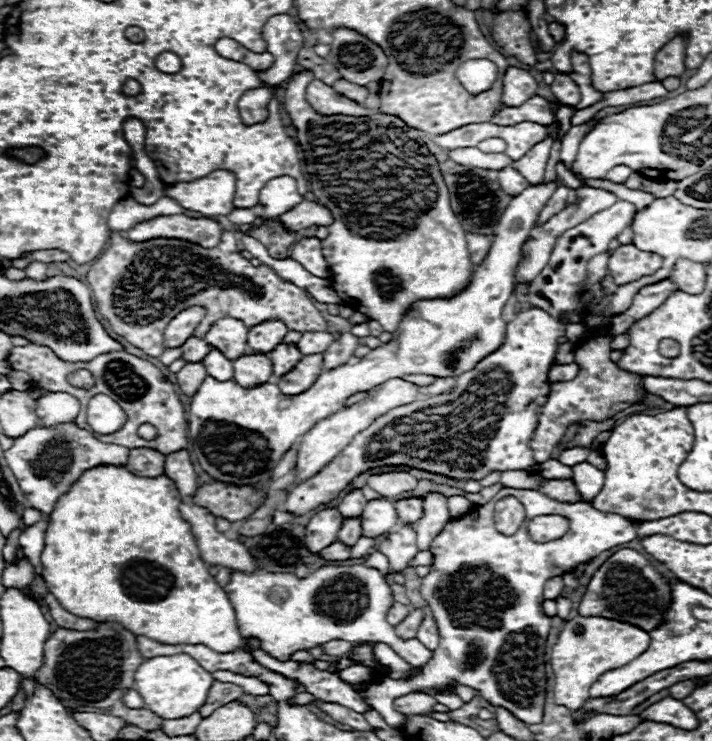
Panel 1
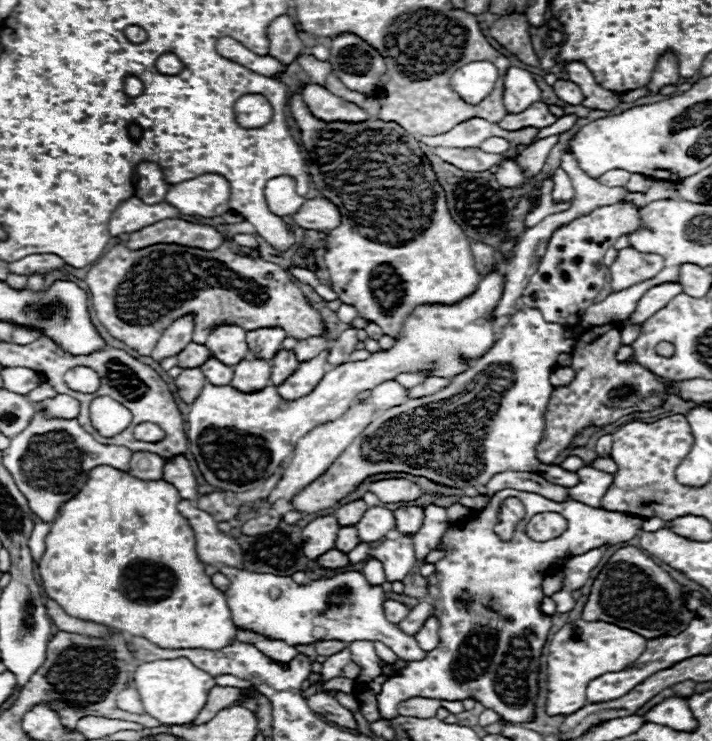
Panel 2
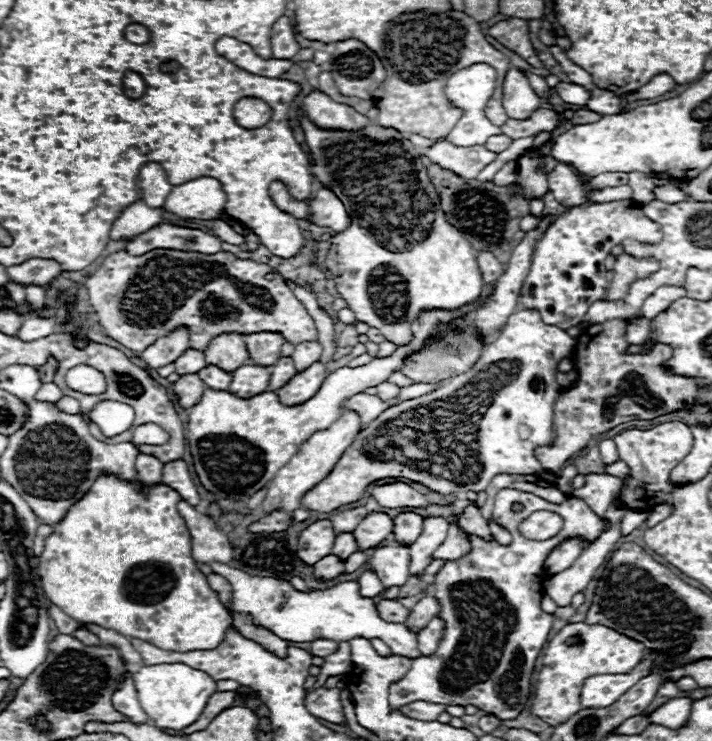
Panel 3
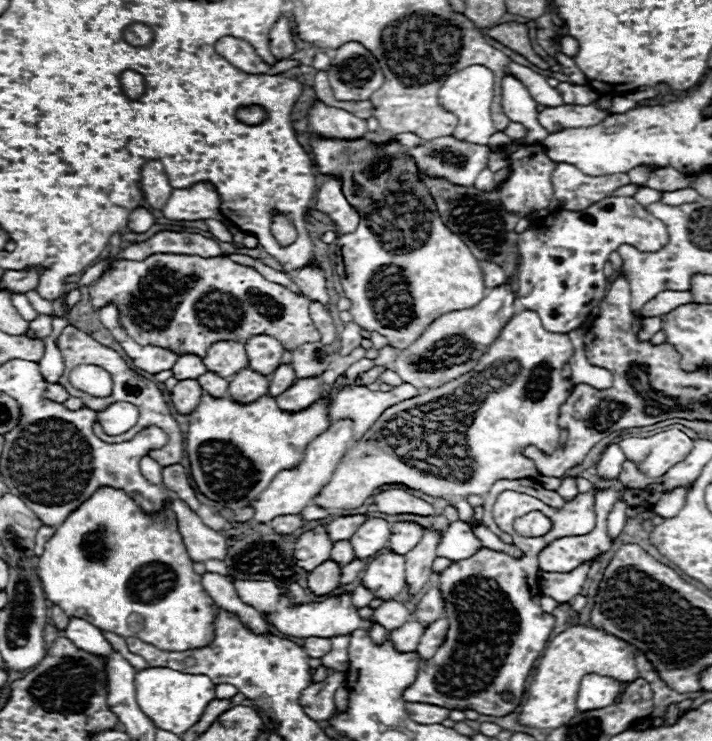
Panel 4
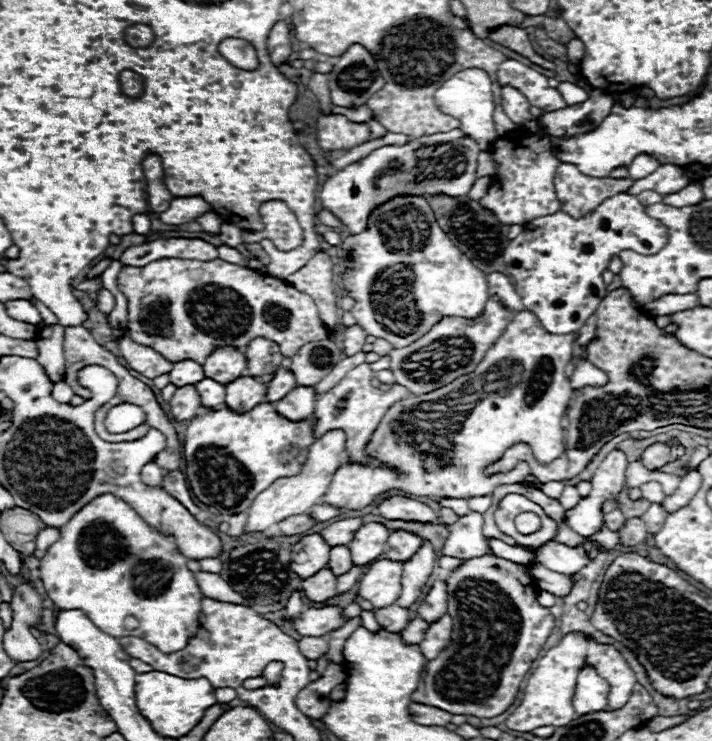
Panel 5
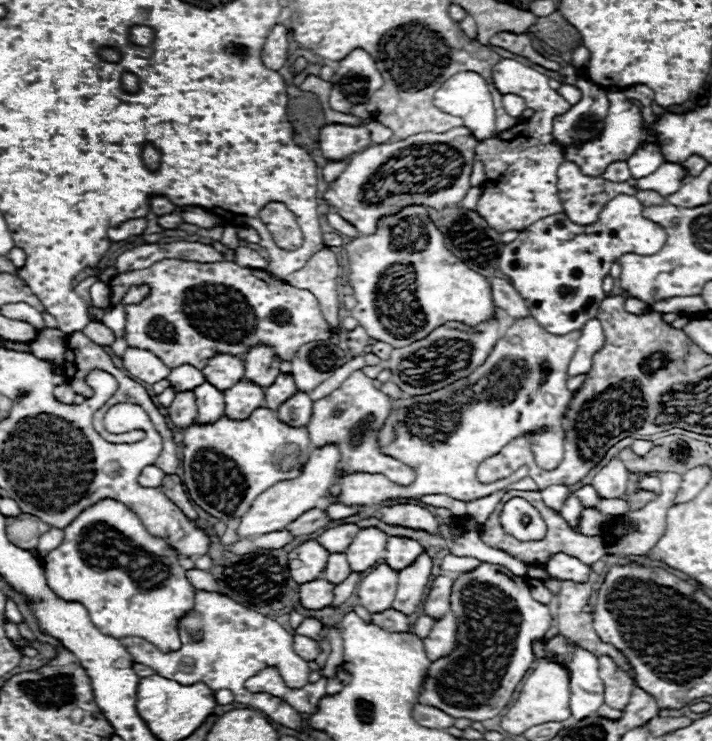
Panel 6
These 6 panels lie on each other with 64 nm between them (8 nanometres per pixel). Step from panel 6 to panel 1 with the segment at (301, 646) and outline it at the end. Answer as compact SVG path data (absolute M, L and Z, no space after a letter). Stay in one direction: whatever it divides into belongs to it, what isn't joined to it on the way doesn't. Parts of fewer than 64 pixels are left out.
M332 640L332 642L322 644L322 650L324 650L324 654L330 654L330 656L342 656L352 650L352 644L346 640Z

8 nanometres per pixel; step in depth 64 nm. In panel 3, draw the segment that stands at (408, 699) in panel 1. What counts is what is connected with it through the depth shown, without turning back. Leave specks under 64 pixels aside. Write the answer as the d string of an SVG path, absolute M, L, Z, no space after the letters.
M418 700L418 702L410 702L410 704L400 706L400 710L402 710L402 714L416 718L416 720L436 720L440 716L440 712L446 710L446 706Z

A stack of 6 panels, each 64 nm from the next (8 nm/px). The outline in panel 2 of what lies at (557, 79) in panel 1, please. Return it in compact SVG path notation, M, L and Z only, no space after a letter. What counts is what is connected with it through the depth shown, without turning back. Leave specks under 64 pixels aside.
M558 78L558 80L554 82L552 88L554 88L554 94L556 94L560 100L568 102L568 104L579 105L582 104L582 101L584 100L580 88L578 88L574 82L570 82L570 80L562 80L562 78Z

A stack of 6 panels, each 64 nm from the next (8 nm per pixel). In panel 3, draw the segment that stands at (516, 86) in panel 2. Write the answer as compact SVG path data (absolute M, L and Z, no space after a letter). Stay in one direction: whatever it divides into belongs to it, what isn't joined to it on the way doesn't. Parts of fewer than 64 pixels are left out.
M520 68L508 70L504 78L502 104L510 118L528 118L542 104L542 98L532 90L524 70Z

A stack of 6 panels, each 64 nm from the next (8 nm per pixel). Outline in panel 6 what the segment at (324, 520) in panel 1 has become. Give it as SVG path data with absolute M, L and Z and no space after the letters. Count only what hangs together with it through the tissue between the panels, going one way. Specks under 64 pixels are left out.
M316 540L302 542L298 548L294 548L288 554L290 576L298 584L304 584L304 582L318 578L326 568L328 556L330 556L330 552L324 546L320 546L320 542L316 542Z

